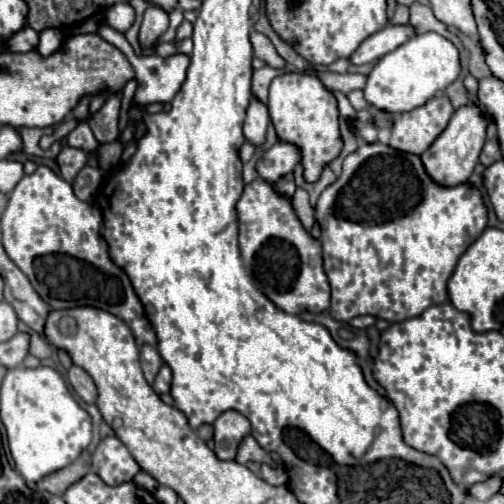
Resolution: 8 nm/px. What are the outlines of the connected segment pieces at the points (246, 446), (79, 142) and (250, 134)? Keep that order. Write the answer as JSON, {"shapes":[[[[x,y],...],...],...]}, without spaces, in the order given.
{"shapes":[[[[245,436],[245,440],[241,442],[241,448],[237,450],[237,462],[245,464],[249,460],[253,462],[265,462],[269,456],[267,452],[257,444],[257,440],[253,436]]],[[[81,122],[81,124],[67,136],[67,146],[85,148],[85,150],[95,150],[95,148],[99,146],[99,142],[95,140],[89,124],[87,124],[87,122]]],[[[251,100],[251,106],[247,108],[247,118],[243,126],[243,136],[249,144],[255,148],[263,146],[265,136],[267,136],[267,126],[269,126],[269,112],[267,106],[263,106],[259,100]]]]}

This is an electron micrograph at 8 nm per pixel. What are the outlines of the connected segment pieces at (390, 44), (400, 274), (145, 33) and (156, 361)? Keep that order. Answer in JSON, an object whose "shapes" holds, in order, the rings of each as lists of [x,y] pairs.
{"shapes":[[[[389,24],[381,32],[375,32],[373,36],[369,36],[351,56],[351,62],[367,64],[367,62],[379,60],[385,54],[399,48],[401,44],[405,44],[413,36],[415,36],[415,28],[411,24]]],[[[361,142],[359,148],[343,160],[343,172],[341,172],[341,176],[331,186],[327,186],[323,190],[323,194],[319,196],[315,218],[321,224],[323,260],[325,260],[325,272],[329,276],[329,284],[331,284],[331,308],[329,308],[331,316],[335,320],[351,320],[355,316],[371,314],[371,316],[377,316],[377,318],[383,318],[383,320],[389,320],[389,322],[403,322],[407,318],[419,316],[429,306],[447,302],[447,298],[449,298],[447,296],[447,280],[451,278],[451,274],[453,274],[453,270],[457,266],[457,260],[467,250],[467,246],[473,244],[483,234],[483,230],[487,228],[487,206],[483,202],[481,192],[473,184],[469,184],[469,182],[463,182],[463,184],[457,184],[457,186],[441,186],[441,184],[437,184],[425,172],[421,156],[395,150],[395,148],[391,148],[387,144],[381,144],[381,142],[377,142],[377,144],[365,144],[365,142]]],[[[149,6],[143,24],[139,30],[139,44],[141,48],[151,48],[157,44],[157,38],[167,30],[169,26],[169,14],[157,6]]],[[[145,344],[141,348],[141,368],[143,368],[143,374],[145,374],[145,378],[147,378],[149,384],[153,384],[159,368],[161,368],[161,364],[163,364],[163,358],[159,356],[157,348]]]]}

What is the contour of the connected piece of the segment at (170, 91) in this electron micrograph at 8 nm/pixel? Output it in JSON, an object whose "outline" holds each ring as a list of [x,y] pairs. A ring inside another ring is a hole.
{"outline":[[[107,20],[99,22],[97,34],[103,36],[113,46],[117,46],[129,58],[129,62],[133,64],[133,68],[135,68],[135,80],[137,80],[137,90],[135,90],[135,96],[133,96],[133,104],[135,106],[145,108],[145,106],[155,104],[155,102],[167,104],[167,102],[173,100],[173,96],[177,94],[177,88],[181,88],[181,80],[185,80],[185,68],[189,66],[189,58],[187,56],[169,56],[169,58],[161,58],[157,54],[155,56],[135,56],[131,44],[127,44],[125,36],[121,32],[117,32],[115,28],[111,28],[107,24]]]}

